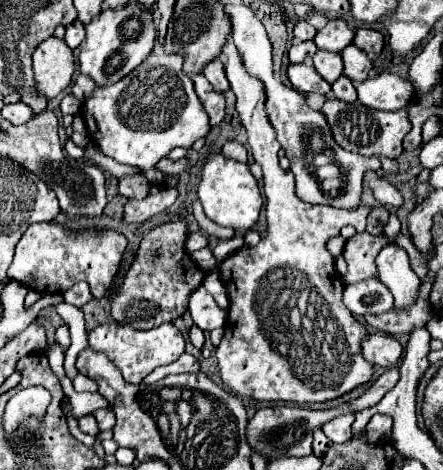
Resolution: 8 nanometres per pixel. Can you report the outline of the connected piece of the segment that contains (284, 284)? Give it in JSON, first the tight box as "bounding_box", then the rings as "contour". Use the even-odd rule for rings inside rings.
{"bounding_box":[215,40,373,404],"contour":[[[229,40],[223,48],[223,62],[227,80],[231,90],[237,96],[237,112],[241,124],[249,136],[249,148],[253,160],[263,168],[263,192],[267,196],[267,234],[257,246],[247,250],[237,250],[229,258],[219,264],[219,276],[229,288],[229,314],[225,322],[225,334],[221,344],[215,348],[215,356],[219,360],[219,374],[221,380],[237,394],[255,400],[267,402],[293,402],[293,404],[307,404],[307,402],[325,402],[333,400],[355,386],[369,382],[373,374],[373,366],[363,360],[359,344],[363,336],[369,336],[367,328],[353,318],[353,314],[343,304],[343,280],[333,268],[333,256],[329,256],[325,244],[331,236],[337,236],[345,224],[353,224],[358,233],[364,232],[367,225],[369,206],[359,206],[353,210],[325,206],[325,204],[309,204],[299,200],[295,194],[295,178],[289,170],[281,170],[277,152],[279,142],[275,140],[275,132],[265,114],[265,90],[263,84],[247,76],[243,62],[235,44]]]}

